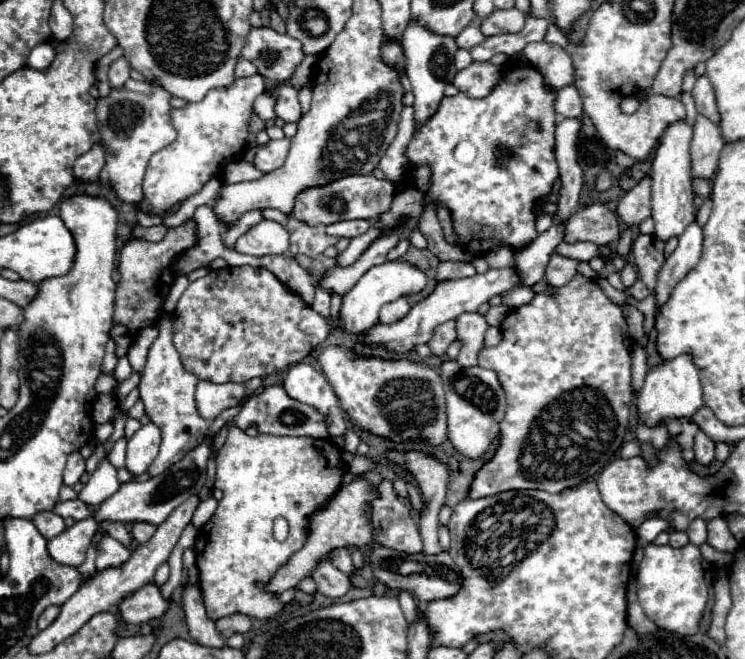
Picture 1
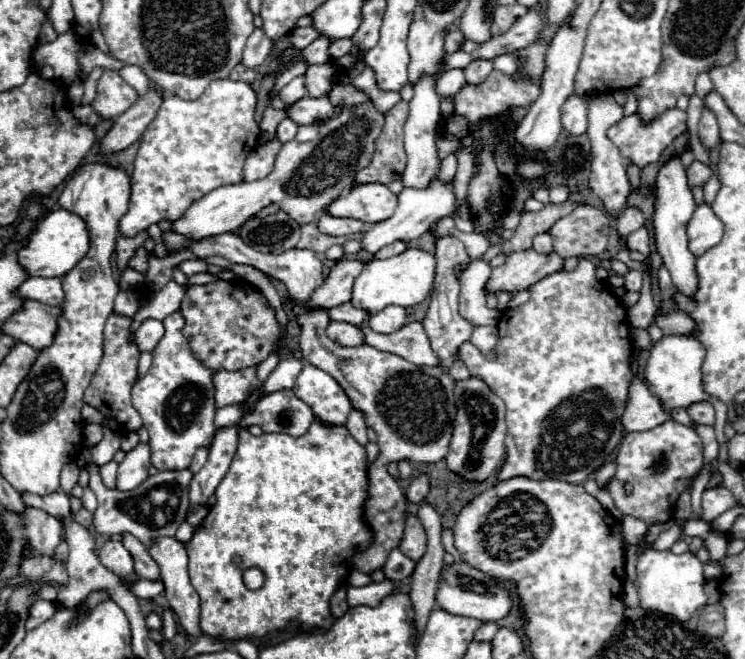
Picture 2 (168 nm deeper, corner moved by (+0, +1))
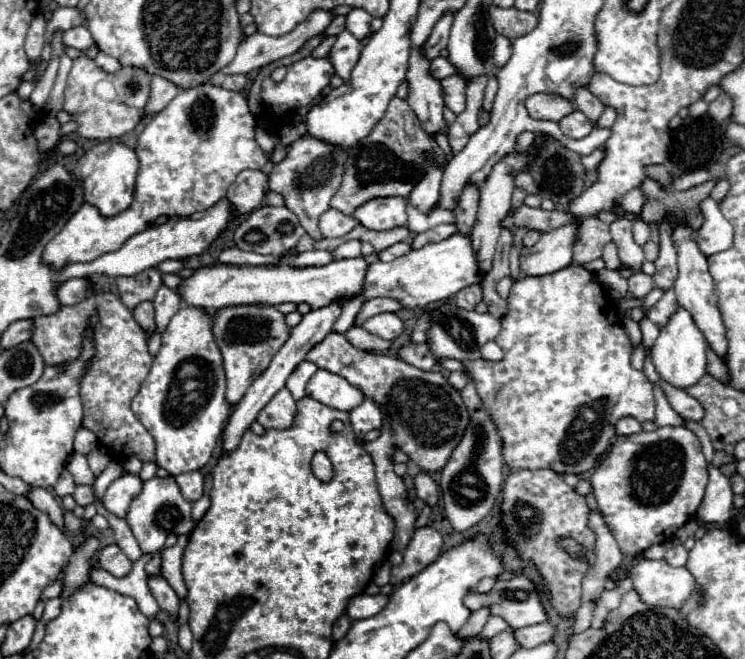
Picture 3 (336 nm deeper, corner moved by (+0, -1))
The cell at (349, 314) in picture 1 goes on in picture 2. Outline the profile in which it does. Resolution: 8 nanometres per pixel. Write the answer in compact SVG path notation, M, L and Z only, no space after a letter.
M407 248L403 254L397 254L387 260L371 260L363 266L361 274L357 276L353 284L353 298L351 304L369 310L371 314L383 310L389 304L397 304L403 308L415 306L423 302L431 290L433 290L433 280L435 280L435 266L437 258L431 252L419 250L419 248Z

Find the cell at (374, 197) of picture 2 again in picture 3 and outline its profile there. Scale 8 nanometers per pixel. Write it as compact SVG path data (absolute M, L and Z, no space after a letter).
M399 196L369 200L353 212L353 218L369 230L391 230L397 226L407 226L405 200Z

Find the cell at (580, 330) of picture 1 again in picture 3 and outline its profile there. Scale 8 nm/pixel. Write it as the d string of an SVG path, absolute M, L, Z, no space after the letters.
M571 264L559 272L547 274L547 276L529 276L529 278L521 278L519 282L513 284L511 294L507 298L509 304L509 312L501 318L501 332L495 338L495 342L501 346L501 350L505 352L503 360L499 362L487 362L487 360L461 360L463 366L467 368L467 372L471 374L477 394L483 400L483 406L487 408L487 412L491 414L499 436L503 440L503 458L507 462L507 466L511 470L521 470L521 468L549 468L557 474L583 474L595 468L599 456L603 452L607 452L607 448L611 446L611 440L617 436L615 434L615 422L621 416L647 416L647 420L655 420L655 400L653 400L653 384L647 380L647 376L641 370L631 368L629 364L629 356L633 352L633 346L621 326L621 320L617 318L617 312L613 310L611 304L603 306L603 292L605 288L601 286L601 282L597 280L597 276L593 272L589 272L587 268L579 266L579 264Z

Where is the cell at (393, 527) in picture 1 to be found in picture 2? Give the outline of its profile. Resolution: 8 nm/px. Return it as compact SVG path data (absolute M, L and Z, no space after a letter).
M415 516L407 518L405 536L403 536L403 542L401 542L399 550L405 556L409 556L413 562L417 562L425 554L425 550L427 550L427 534L425 534L421 522Z

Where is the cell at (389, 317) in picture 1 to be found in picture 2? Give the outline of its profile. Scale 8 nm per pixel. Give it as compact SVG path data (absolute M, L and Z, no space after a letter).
M387 306L379 314L373 314L367 320L367 326L373 328L373 332L391 334L405 326L405 316L407 316L407 312L401 306Z

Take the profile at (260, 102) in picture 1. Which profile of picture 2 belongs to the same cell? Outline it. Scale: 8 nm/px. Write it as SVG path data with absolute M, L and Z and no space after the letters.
M297 76L295 80L291 80L287 86L281 88L279 98L283 102L297 102L299 98L307 96L307 88L305 88L305 76Z

